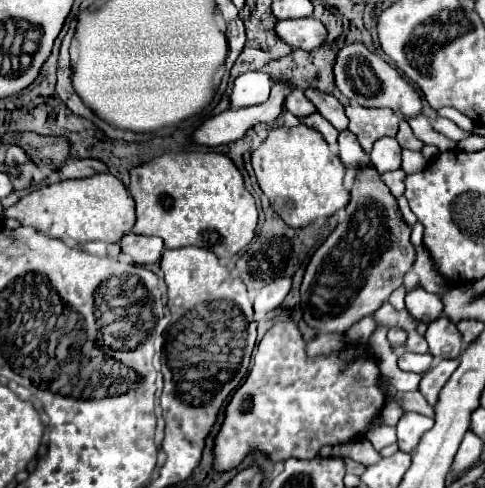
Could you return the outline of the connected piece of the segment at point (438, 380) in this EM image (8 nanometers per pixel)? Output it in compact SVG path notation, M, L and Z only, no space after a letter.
M446 359L446 361L438 361L436 367L432 371L428 371L422 377L422 395L426 397L426 401L434 407L438 401L438 391L444 387L444 383L448 381L448 377L456 371L456 359Z

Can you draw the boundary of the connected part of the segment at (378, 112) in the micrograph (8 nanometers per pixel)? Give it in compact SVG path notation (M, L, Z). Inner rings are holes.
M352 103L346 107L346 115L350 119L348 129L358 137L358 143L362 145L366 153L372 151L374 141L378 141L380 137L384 135L394 137L398 133L400 119L390 109L382 109L382 107L368 109L368 107Z

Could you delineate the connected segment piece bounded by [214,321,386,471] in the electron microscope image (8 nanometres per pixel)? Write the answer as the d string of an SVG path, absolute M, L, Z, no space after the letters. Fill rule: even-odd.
M276 323L256 347L254 367L226 407L226 419L214 445L214 469L228 471L240 465L250 451L262 451L272 461L284 461L288 457L312 459L318 455L322 445L338 445L360 437L384 403L386 395L384 389L380 389L380 369L372 357L354 357L348 367L338 359L338 355L308 359L306 343L296 323Z

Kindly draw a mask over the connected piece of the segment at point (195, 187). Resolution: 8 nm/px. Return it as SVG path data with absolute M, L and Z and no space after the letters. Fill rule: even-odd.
M166 153L158 159L134 167L130 177L130 193L136 201L136 225L132 231L138 235L162 237L164 249L194 245L216 253L220 259L230 259L242 251L256 235L258 209L254 197L244 187L242 173L236 169L232 159L222 153Z

